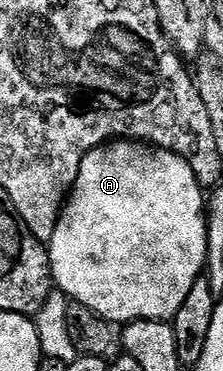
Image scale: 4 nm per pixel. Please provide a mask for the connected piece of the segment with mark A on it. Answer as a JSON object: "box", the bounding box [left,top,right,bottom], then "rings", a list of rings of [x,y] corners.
{"box":[49,139,207,323],"rings":[[[116,139],[105,145],[98,145],[85,155],[81,167],[77,171],[75,185],[71,188],[67,204],[59,215],[57,231],[53,231],[53,239],[49,242],[51,254],[51,275],[54,284],[76,305],[89,308],[97,316],[110,323],[126,323],[128,321],[167,321],[174,318],[175,312],[185,303],[185,295],[193,291],[193,283],[204,276],[207,268],[207,214],[205,212],[205,190],[199,184],[197,175],[181,155],[171,153],[167,149],[158,149],[141,141]]]}

